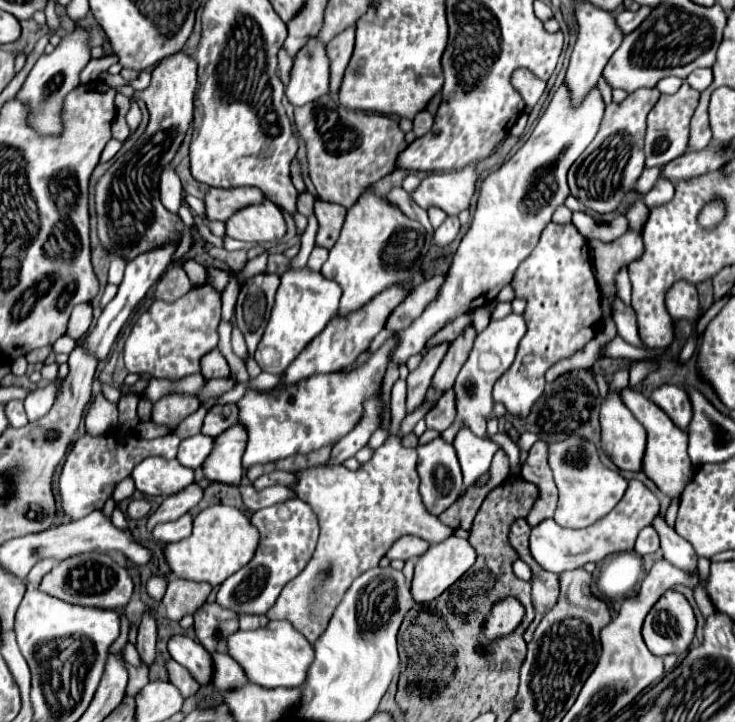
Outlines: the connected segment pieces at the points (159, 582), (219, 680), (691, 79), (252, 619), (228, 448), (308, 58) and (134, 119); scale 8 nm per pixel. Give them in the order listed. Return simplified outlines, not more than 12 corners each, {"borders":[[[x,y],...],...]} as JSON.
{"borders":[[[153,576],[147,590],[155,600],[163,598],[167,580]],[[221,652],[213,654],[213,690],[247,684],[241,666]],[[711,68],[693,70],[685,80],[695,90],[713,82]],[[239,616],[241,630],[263,628],[265,616]],[[219,434],[203,466],[211,482],[239,486],[247,434]],[[311,38],[295,56],[287,98],[303,106],[329,92],[325,42]],[[135,100],[126,115],[130,135],[142,119],[141,110]]]}

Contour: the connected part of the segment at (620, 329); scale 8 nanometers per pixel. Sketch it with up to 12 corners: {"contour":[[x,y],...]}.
{"contour":[[619,296],[613,302],[617,334],[625,342],[643,348],[637,338],[635,310]]}

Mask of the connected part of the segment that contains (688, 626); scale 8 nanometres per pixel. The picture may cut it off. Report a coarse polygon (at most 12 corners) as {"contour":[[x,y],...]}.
{"contour":[[667,590],[643,622],[651,654],[681,654],[695,636],[687,598]]}

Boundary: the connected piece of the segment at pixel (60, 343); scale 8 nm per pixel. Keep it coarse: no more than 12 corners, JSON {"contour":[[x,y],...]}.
{"contour":[[63,336],[53,344],[53,350],[69,354],[77,346],[71,336]]}

